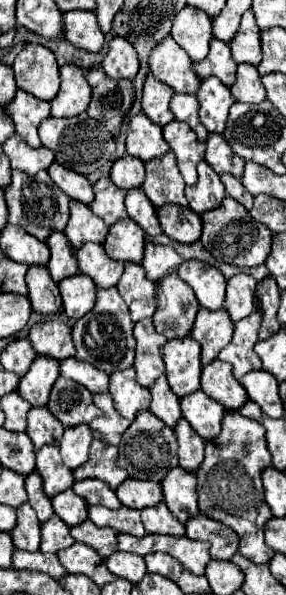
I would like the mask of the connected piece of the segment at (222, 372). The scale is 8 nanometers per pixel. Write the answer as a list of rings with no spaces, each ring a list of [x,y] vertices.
[[[211,361],[201,371],[201,389],[213,397],[217,403],[221,403],[227,411],[235,411],[243,407],[243,403],[249,399],[245,389],[241,389],[239,381],[231,373],[231,365],[225,361]]]

